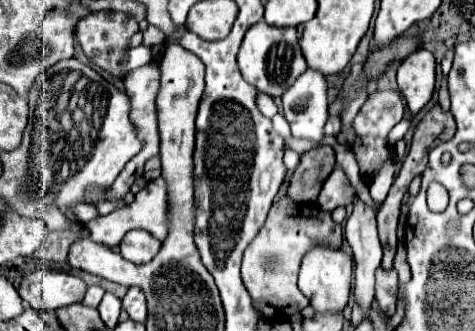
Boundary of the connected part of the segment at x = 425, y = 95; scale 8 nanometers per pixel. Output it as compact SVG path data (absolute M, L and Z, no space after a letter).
M417 48L397 68L399 92L405 96L411 114L417 114L429 100L435 88L435 58L429 50Z

